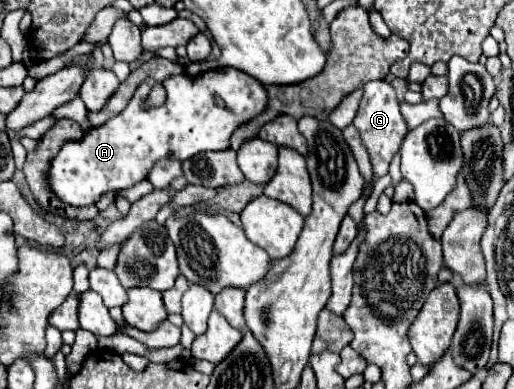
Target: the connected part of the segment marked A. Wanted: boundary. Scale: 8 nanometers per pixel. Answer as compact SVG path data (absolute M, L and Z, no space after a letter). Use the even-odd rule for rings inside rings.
M230 67L206 71L200 79L186 73L168 77L162 81L166 89L164 105L144 109L144 99L154 83L154 79L142 81L128 107L114 121L90 129L80 141L68 141L60 149L50 167L50 187L64 203L84 207L96 203L106 191L124 191L146 179L154 163L164 157L174 155L176 161L186 161L196 153L224 151L230 147L232 133L256 119L268 105L264 85ZM216 97L224 99L226 109L216 105Z

